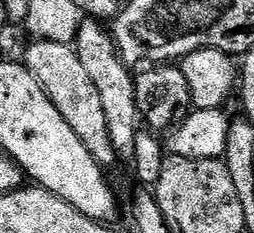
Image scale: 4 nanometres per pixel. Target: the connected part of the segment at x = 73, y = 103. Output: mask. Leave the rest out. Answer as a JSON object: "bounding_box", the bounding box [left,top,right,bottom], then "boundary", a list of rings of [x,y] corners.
{"bounding_box":[23,40,119,168],"boundary":[[[40,40],[30,41],[25,50],[23,65],[39,80],[43,92],[59,108],[59,116],[67,120],[71,132],[83,140],[83,148],[91,152],[91,156],[103,168],[118,165],[119,159],[115,152],[115,144],[111,144],[111,132],[107,130],[107,116],[103,112],[103,99],[99,97],[99,88],[91,81],[87,68],[83,68],[83,60],[79,60],[76,49],[70,44],[55,44]]]}

